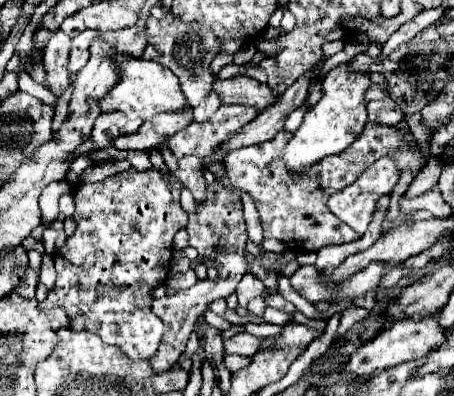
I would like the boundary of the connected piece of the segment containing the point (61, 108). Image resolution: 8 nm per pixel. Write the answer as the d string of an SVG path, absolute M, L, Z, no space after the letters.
M70 73L70 86L68 86L68 90L66 90L66 92L60 98L58 98L54 118L52 120L53 133L56 132L56 130L61 126L62 122L64 122L68 115L68 102L74 89L73 81L75 76L76 73Z

